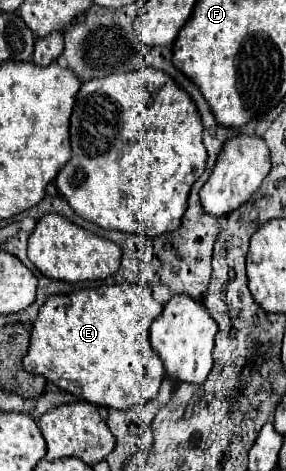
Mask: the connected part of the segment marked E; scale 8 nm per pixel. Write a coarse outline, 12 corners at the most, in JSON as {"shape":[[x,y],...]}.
{"shape":[[151,286],[51,296],[23,366],[93,406],[165,378]]}

